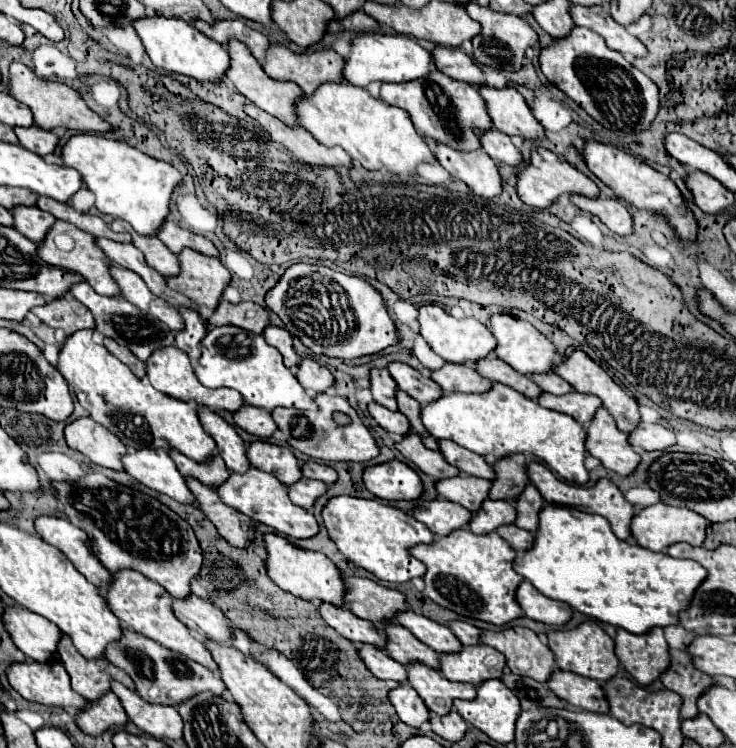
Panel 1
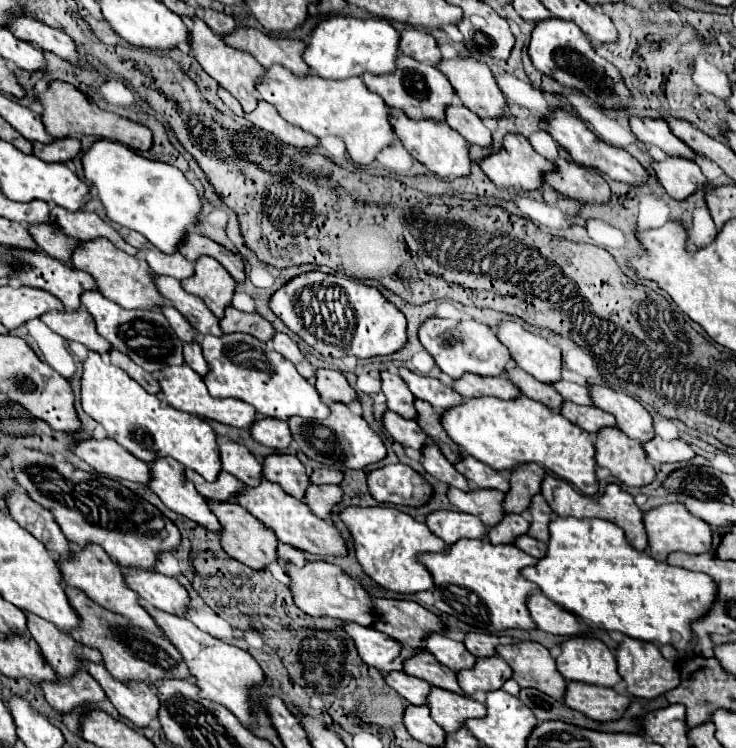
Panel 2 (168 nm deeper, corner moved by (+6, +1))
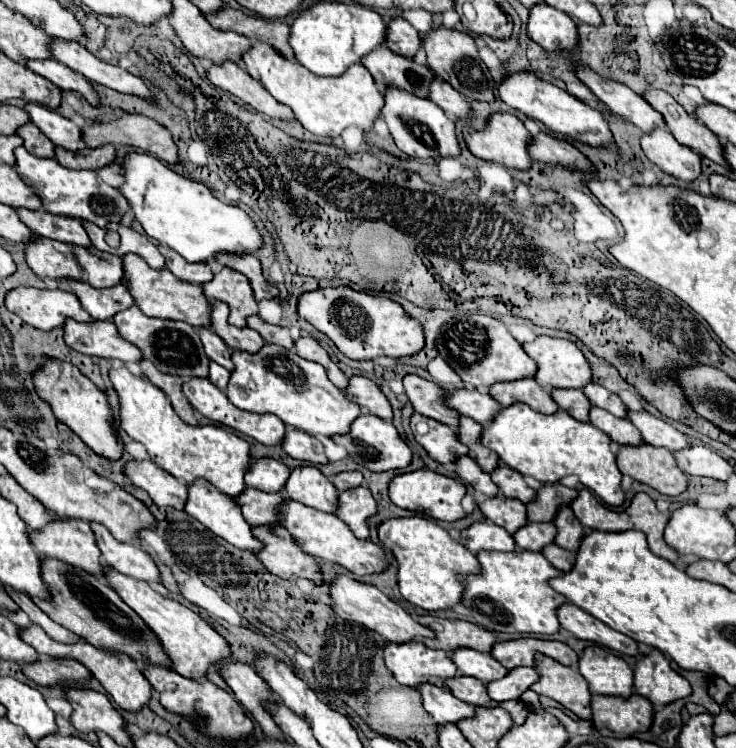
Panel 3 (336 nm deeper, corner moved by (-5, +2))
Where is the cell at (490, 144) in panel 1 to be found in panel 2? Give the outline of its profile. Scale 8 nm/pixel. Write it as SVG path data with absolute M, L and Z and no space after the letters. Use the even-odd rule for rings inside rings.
M454 102L448 108L446 122L448 122L448 126L452 130L456 130L460 136L464 136L470 144L478 144L482 148L490 148L492 146L490 130L484 126L484 122L474 112L470 112L460 102Z

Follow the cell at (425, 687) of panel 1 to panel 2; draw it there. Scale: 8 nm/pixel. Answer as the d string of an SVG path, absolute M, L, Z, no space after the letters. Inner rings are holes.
M432 686L428 692L428 708L430 716L444 728L444 732L456 732L460 726L464 726L464 720L480 718L486 712L484 704L476 702L474 698L460 696L436 686Z

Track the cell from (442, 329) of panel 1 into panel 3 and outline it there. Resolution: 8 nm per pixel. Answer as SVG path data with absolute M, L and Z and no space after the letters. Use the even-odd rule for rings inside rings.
M465 313L453 317L441 327L437 349L447 365L471 387L491 387L499 381L517 381L535 375L535 361L513 339L509 329L491 315Z

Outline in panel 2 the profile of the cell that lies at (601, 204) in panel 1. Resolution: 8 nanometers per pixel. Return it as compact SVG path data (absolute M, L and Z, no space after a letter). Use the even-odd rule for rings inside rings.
M562 158L556 160L556 172L544 176L544 180L560 194L582 202L582 204L608 204L610 188L602 180L600 174L578 166L574 162L566 162Z

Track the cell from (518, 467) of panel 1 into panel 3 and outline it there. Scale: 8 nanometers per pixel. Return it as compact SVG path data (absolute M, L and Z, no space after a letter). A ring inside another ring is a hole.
M561 483L543 485L541 491L537 491L537 499L527 505L529 521L553 521L559 507L569 505L577 497L575 489L567 489Z

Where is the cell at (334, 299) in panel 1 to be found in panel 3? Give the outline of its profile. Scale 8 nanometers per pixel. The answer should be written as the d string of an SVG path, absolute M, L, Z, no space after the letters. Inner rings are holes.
M327 287L299 297L299 317L315 325L349 359L375 359L381 355L409 357L425 347L423 327L407 317L403 307L387 297L373 297L349 287Z

